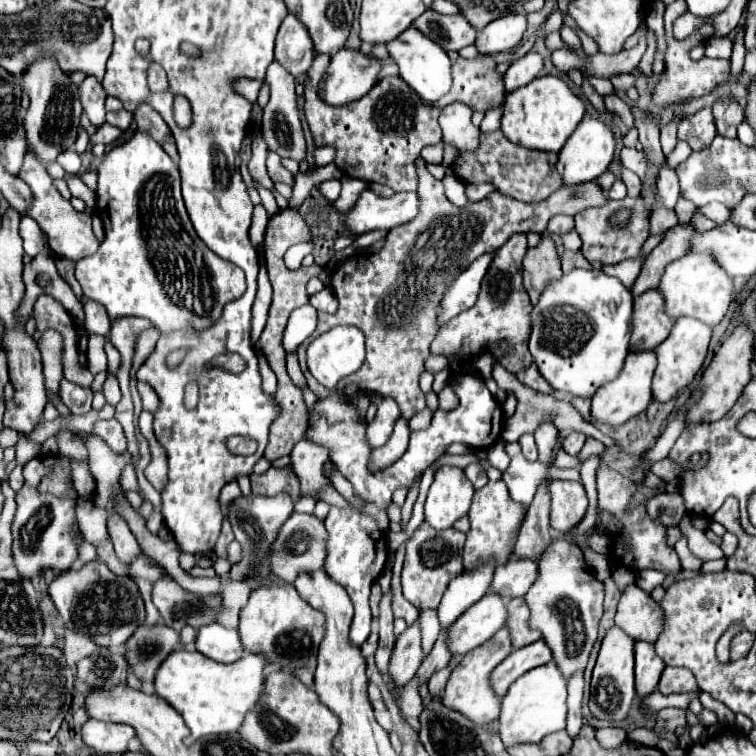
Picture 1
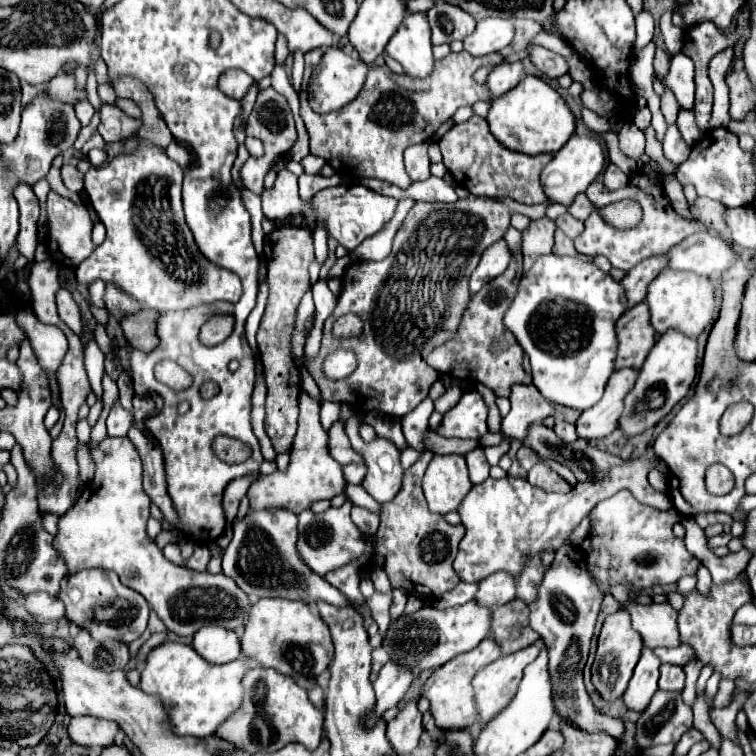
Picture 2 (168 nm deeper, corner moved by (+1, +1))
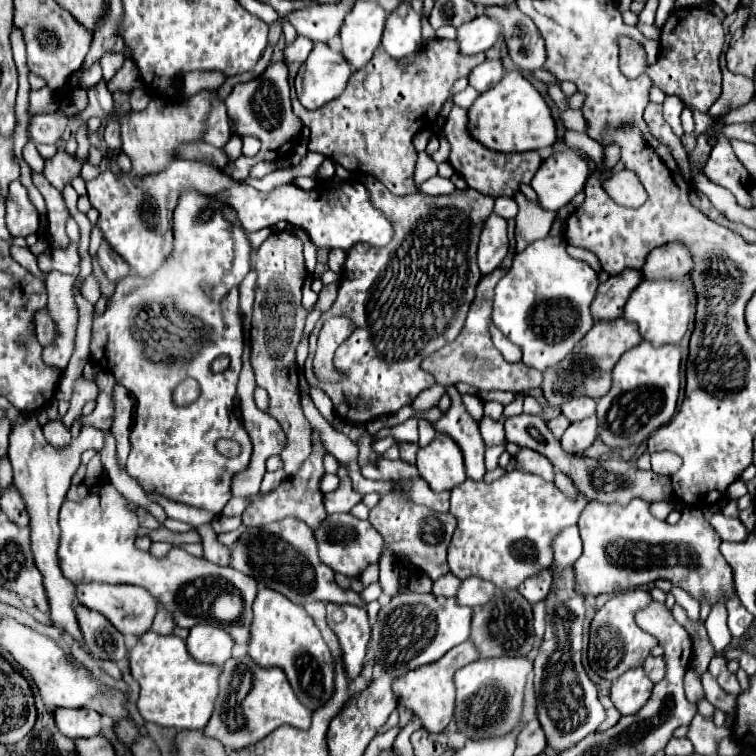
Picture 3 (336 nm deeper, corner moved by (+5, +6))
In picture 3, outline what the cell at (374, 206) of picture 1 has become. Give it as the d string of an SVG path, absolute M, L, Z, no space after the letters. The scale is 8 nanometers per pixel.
M176 159L164 171L148 175L144 179L130 179L122 175L120 181L114 173L104 171L94 181L86 183L92 207L100 211L98 225L104 239L128 261L132 273L148 277L156 271L172 247L172 213L178 197L184 189L196 189L204 195L220 199L236 209L238 219L246 229L272 227L278 221L288 221L308 233L310 241L322 249L350 249L354 243L368 243L372 247L384 247L392 241L394 229L380 211L376 211L368 199L368 191L360 181L342 181L336 189L312 189L304 191L292 183L280 185L270 193L256 191L244 181L234 181L220 169L202 161Z

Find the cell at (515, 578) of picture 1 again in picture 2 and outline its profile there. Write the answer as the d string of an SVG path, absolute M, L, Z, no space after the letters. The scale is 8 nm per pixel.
M496 572L480 582L476 602L484 606L502 606L516 598L516 578L506 572Z

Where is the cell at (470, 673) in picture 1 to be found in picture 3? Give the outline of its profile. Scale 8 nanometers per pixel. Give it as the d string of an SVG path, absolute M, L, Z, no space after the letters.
M466 641L458 647L454 647L452 651L448 651L448 655L444 655L444 659L438 659L436 663L412 669L406 675L396 677L394 683L392 683L392 691L398 697L398 705L402 703L406 709L410 709L422 721L422 727L426 731L440 733L452 721L452 715L454 715L454 683L452 683L452 677L460 667L464 667L464 665L476 661L476 659L478 659L476 647L470 641Z

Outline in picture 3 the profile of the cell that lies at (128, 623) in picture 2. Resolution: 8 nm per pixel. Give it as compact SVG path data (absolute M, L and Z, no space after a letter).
M78 583L76 585L76 601L88 605L88 609L100 611L110 619L110 623L122 635L142 635L150 629L152 619L158 609L158 601L150 595L148 589L136 585L106 585L106 583Z

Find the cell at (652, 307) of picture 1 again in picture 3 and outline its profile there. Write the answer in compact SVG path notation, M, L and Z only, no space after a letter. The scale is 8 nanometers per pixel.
M618 317L614 321L596 321L594 327L586 333L586 337L574 347L574 351L566 359L562 359L560 363L556 363L544 371L542 393L544 393L546 403L550 407L558 409L562 403L572 399L572 395L574 397L586 395L592 399L602 397L610 389L612 369L618 363L618 359L622 357L622 353L636 347L638 343L640 343L640 333L624 317Z

